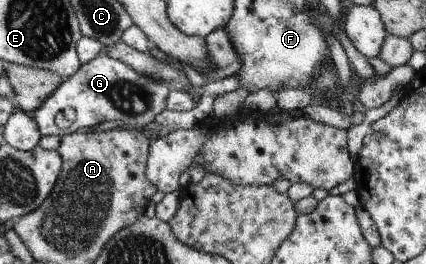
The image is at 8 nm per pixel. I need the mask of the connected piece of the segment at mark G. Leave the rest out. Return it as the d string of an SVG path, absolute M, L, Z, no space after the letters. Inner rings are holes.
M101 52L89 62L81 64L75 74L63 78L63 82L43 99L43 104L31 115L41 137L51 134L62 137L101 122L116 120L123 124L122 128L141 131L167 108L168 92L163 84L136 74L122 62Z

